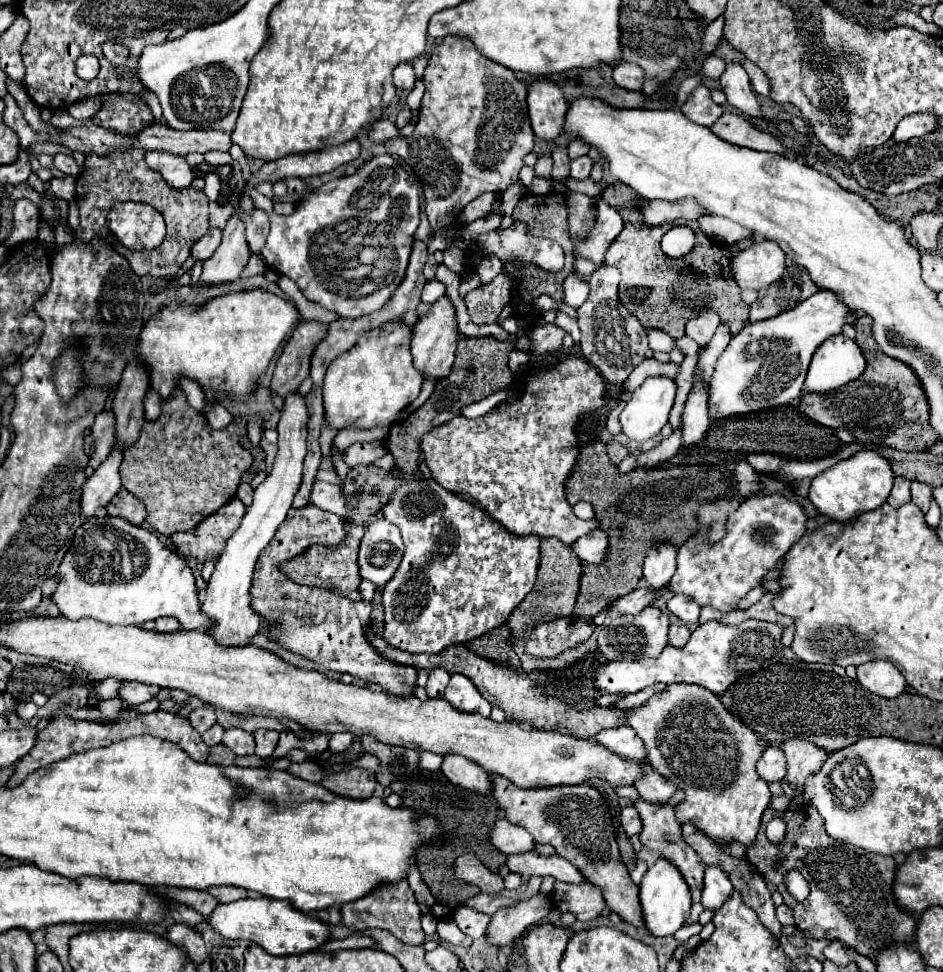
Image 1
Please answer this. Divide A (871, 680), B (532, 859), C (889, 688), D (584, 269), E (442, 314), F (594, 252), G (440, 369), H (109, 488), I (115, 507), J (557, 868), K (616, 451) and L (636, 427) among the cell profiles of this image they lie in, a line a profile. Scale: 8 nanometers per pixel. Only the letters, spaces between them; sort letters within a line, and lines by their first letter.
A C
B J
D
E G
F
H
I
K
L

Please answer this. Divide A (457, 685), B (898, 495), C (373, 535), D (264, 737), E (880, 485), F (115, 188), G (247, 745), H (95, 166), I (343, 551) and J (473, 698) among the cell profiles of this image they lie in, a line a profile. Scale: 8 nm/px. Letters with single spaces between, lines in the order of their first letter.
A J
B
C
D
E
F H
G
I

